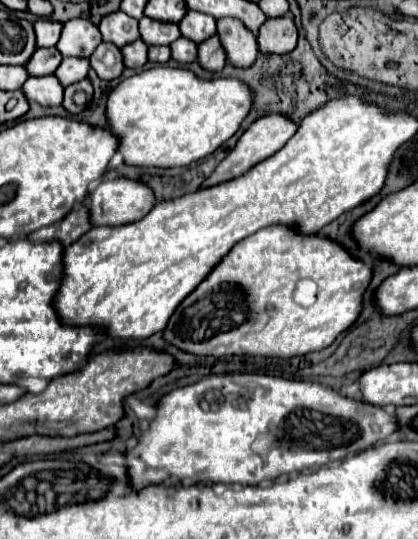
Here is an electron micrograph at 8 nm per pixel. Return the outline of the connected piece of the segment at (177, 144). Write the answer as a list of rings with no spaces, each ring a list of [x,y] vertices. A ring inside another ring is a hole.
[[[157,66],[117,84],[107,100],[109,130],[119,136],[125,164],[173,168],[213,154],[253,110],[253,88],[237,78],[205,80],[187,68]]]

